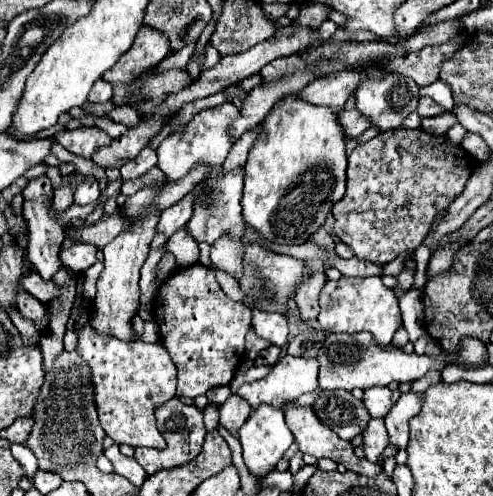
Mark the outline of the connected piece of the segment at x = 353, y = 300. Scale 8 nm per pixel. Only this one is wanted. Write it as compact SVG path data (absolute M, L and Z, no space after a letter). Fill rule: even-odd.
M347 278L333 282L327 280L321 294L319 294L321 312L317 322L323 332L361 332L367 330L375 336L379 344L389 344L397 328L403 324L401 310L399 310L399 296L395 290L387 288L381 278Z

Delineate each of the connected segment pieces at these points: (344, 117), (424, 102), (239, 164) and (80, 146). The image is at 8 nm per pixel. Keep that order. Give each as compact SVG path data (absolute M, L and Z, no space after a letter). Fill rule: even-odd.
M341 110L339 120L347 138L357 138L371 126L369 120L365 120L365 116L361 116L357 110Z
M421 98L419 100L419 106L417 106L417 114L419 116L437 116L437 114L441 114L443 110L441 110L441 106L439 104L435 104L435 100L433 98Z
M257 126L253 132L247 132L241 136L241 140L237 144L233 144L227 160L225 160L225 168L221 168L221 172L229 172L229 168L243 168L245 162L247 162L247 154L249 154L249 148L253 146L257 134L259 134L259 128Z
M81 126L81 128L75 128L75 130L63 130L61 138L65 138L63 146L67 150L73 150L73 154L79 154L83 158L91 158L91 154L97 148L107 146L113 140L105 130L101 130L97 126L89 126L89 128ZM67 138L73 138L73 142L67 140Z

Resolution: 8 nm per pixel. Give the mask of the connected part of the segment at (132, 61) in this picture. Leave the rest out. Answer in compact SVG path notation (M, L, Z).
M143 26L129 52L125 52L125 56L121 56L121 60L109 72L105 72L103 80L111 82L113 86L117 82L131 82L145 70L157 66L169 54L169 50L169 40L163 32Z

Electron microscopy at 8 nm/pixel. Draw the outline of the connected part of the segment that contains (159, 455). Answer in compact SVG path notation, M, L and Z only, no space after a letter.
M171 398L161 408L157 408L157 428L167 442L167 446L163 450L135 448L135 460L143 466L143 470L147 474L155 474L161 468L173 468L173 466L191 462L201 452L201 446L203 446L203 440L207 434L205 424L203 424L203 410L199 410L193 404L189 406L189 404L181 402L179 398Z

